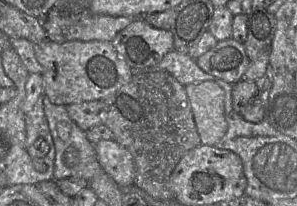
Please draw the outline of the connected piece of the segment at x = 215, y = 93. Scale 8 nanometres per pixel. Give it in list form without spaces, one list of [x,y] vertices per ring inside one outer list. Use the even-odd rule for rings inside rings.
[[[201,81],[186,85],[185,91],[201,144],[214,146],[228,129],[223,89],[214,81]]]

